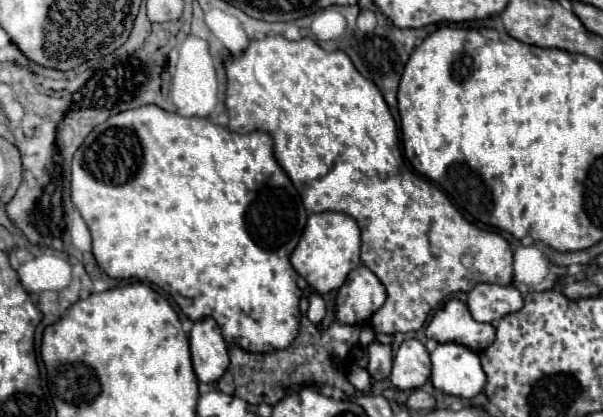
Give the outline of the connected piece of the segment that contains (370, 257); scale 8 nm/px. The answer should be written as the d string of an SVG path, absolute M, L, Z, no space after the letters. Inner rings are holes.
M264 36L264 38L250 40L248 48L238 58L228 56L224 60L224 66L226 66L226 76L228 76L228 88L226 88L228 126L226 128L230 132L236 132L236 134L248 134L248 132L262 130L262 132L266 132L266 134L272 136L272 140L276 144L276 148L274 148L276 160L284 168L284 172L290 176L294 188L298 190L298 194L300 194L300 198L302 198L302 202L304 202L304 206L306 206L306 210L310 214L324 212L324 210L332 210L332 212L350 214L358 222L358 226L362 230L362 264L368 266L384 282L384 286L388 290L388 300L372 316L372 326L374 326L376 332L396 334L396 332L418 330L426 322L426 318L432 312L432 308L436 308L452 292L460 292L460 290L462 292L470 292L476 284L510 284L512 282L512 250L510 250L508 242L498 232L480 230L478 226L470 224L432 182L428 182L420 174L414 174L414 170L408 170L408 166L406 166L406 162L402 158L396 122L390 116L390 110L388 110L386 100L382 98L382 94L376 88L376 84L372 80L366 80L354 68L352 60L348 58L346 52L340 52L340 50L338 52L326 52L326 50L322 50L310 38L302 38L298 42L292 42L292 40L286 40L284 36Z

